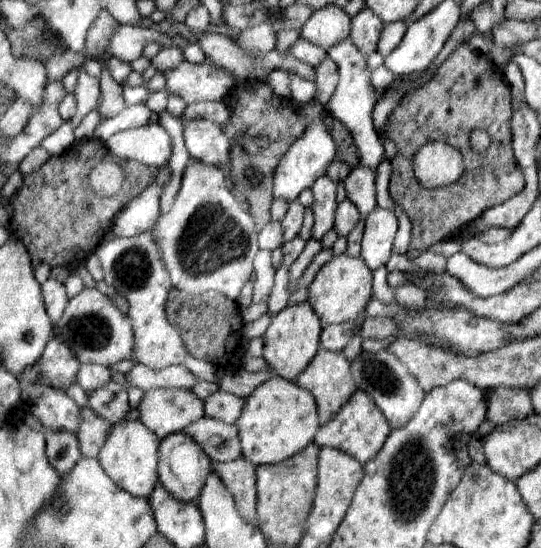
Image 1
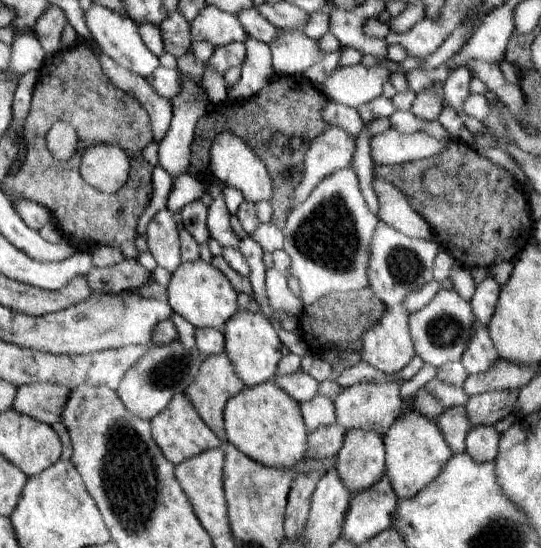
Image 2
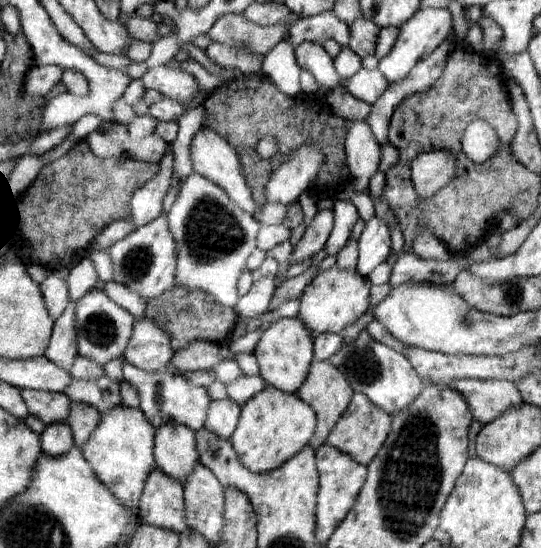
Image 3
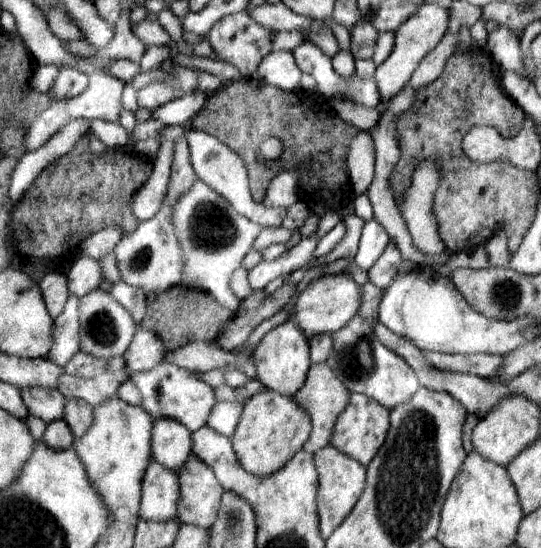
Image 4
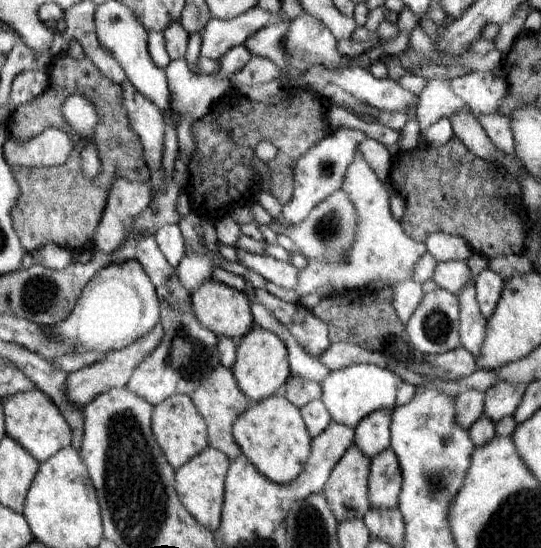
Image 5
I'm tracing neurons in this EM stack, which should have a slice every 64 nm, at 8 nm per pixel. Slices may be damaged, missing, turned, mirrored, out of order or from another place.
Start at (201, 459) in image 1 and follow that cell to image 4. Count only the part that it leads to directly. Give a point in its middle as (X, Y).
(172, 442)

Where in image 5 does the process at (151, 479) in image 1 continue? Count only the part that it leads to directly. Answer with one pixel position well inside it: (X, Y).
(432, 454)

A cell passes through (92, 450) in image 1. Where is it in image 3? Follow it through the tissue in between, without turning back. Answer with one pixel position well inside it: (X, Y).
(85, 418)

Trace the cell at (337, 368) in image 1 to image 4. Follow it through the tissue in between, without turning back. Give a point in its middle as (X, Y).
(325, 397)

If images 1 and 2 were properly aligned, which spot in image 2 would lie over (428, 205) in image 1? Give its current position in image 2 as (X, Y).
(112, 205)

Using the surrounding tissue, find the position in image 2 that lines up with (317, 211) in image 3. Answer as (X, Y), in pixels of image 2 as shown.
(223, 211)

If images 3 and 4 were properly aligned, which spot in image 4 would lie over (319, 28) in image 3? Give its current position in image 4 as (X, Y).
(319, 28)

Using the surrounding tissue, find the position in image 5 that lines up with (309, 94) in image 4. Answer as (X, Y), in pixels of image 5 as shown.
(231, 94)

